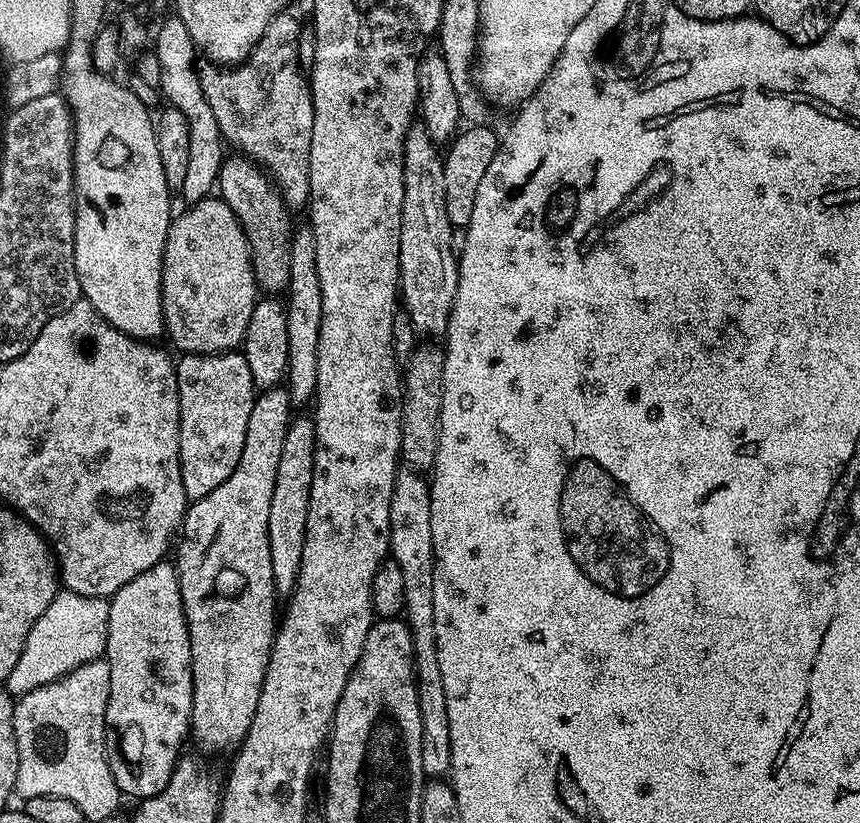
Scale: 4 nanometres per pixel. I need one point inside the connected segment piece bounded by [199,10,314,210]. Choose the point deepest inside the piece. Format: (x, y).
(266, 102)

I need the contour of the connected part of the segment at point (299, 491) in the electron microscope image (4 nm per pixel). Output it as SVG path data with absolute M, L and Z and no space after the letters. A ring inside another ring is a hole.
M290 430L286 434L286 442L282 446L282 462L278 462L278 478L274 478L274 498L270 498L270 570L274 570L274 586L277 597L288 598L296 591L296 579L302 566L302 542L306 542L306 514L310 510L310 486L314 470L314 454L316 453L316 433L296 432Z

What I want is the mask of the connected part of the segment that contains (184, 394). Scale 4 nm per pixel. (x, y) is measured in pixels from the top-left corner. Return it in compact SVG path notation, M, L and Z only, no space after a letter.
M240 350L181 355L176 360L176 377L182 486L189 501L201 500L234 474L234 466L238 466L238 458L242 458L242 446L246 446L246 426L258 390Z

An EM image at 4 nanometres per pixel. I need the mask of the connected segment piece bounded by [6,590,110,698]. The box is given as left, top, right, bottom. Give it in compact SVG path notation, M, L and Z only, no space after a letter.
M61 590L54 602L46 606L46 614L34 622L14 670L10 670L6 687L13 697L26 695L32 688L55 680L57 676L84 664L87 660L98 660L106 650L106 634L110 610L108 600L102 596L88 596L85 592Z

